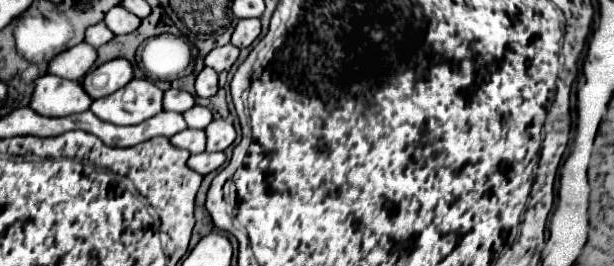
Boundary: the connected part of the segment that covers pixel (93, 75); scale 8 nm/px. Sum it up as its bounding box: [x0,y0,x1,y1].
[83,58,133,98]

